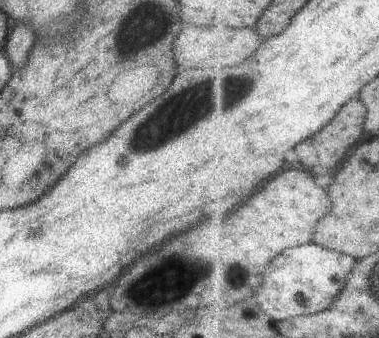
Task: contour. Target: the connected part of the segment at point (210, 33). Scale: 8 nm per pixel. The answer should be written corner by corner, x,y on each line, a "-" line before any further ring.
186,26
176,38
174,38
174,58
180,68
226,68
226,66
238,66
252,58
256,50
264,44
262,34
256,28
228,28
228,26

